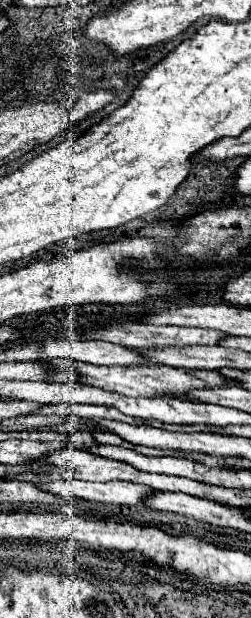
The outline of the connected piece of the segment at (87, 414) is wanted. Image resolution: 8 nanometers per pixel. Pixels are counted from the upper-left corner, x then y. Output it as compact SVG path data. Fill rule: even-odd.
M50 404L40 410L40 414L60 414L60 416L76 416L76 418L106 418L106 420L118 420L128 424L144 424L140 418L126 416L114 408L106 406L94 406L94 404Z

